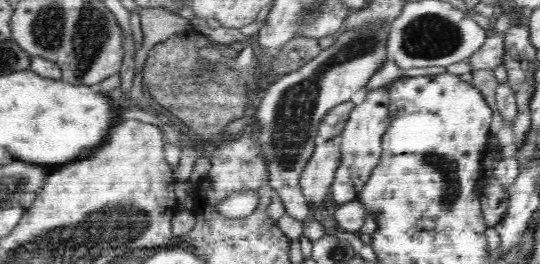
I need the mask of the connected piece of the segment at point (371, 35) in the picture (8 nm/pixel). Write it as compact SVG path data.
M390 22L368 24L353 30L339 32L334 42L323 49L306 65L284 74L270 92L260 94L255 112L260 153L269 164L269 182L277 191L288 215L302 222L302 235L311 243L325 234L325 227L315 219L307 219L311 205L302 192L300 177L317 144L318 126L325 113L335 105L350 100L362 89L372 75L388 59L387 41Z

